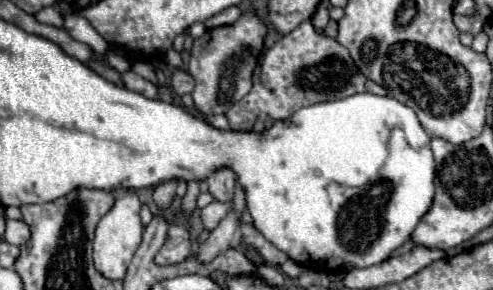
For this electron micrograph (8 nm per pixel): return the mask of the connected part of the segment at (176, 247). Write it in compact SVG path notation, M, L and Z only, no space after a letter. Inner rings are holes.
M171 224L169 226L169 236L163 244L163 248L157 252L155 262L159 266L169 266L169 264L179 264L191 254L191 240L189 232L183 226Z

